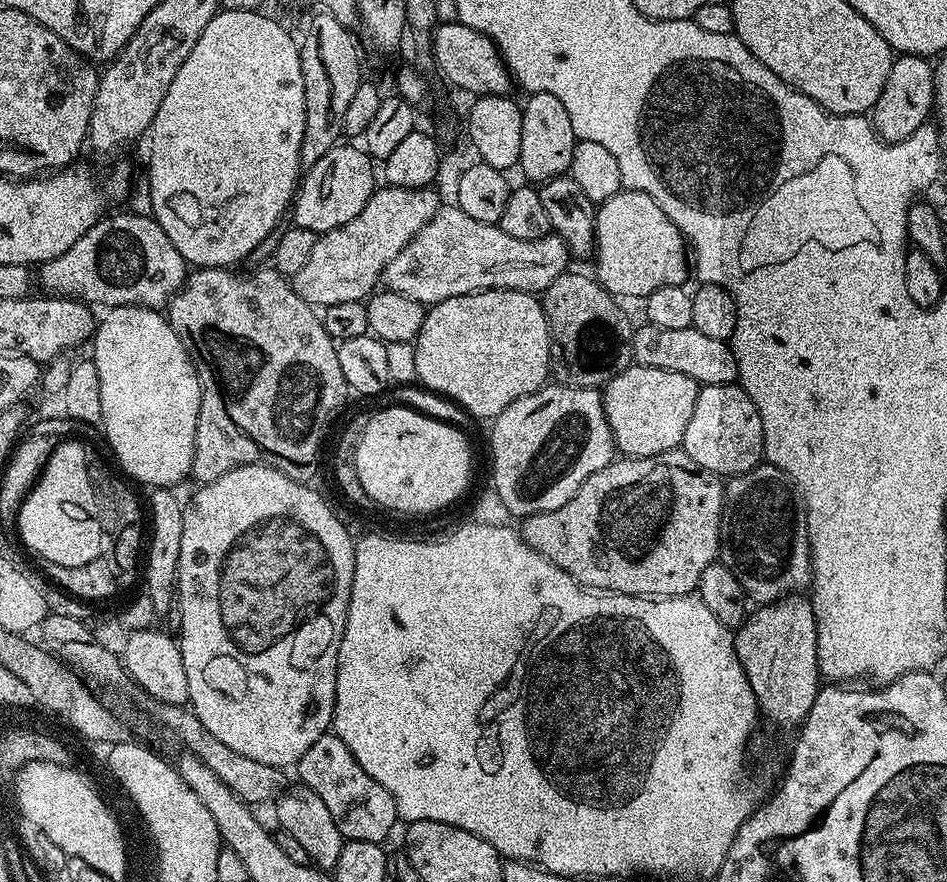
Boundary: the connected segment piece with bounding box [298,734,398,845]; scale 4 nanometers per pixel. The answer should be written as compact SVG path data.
M326 734L302 754L298 765L300 771L299 783L303 787L314 790L326 810L330 810L330 818L334 818L334 826L344 835L345 841L361 840L383 845L384 839L392 832L392 827L398 824L396 814L396 799L386 790L386 786L378 786L362 766L350 754L346 742L335 734Z

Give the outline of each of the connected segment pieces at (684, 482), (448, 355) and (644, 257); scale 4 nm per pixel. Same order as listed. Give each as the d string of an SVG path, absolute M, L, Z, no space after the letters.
M682 450L664 452L661 456L616 458L602 470L590 474L590 478L582 482L578 494L574 494L574 498L570 498L566 506L558 510L523 517L521 524L524 525L519 525L518 531L525 544L529 544L534 551L545 556L551 564L558 566L563 572L569 572L576 579L577 584L589 590L603 590L608 594L649 598L691 596L700 587L702 570L706 570L706 566L717 563L720 554L720 515L724 509L724 486L725 481L721 477L705 468L697 468L694 458L690 458Z
M491 288L485 292L446 298L425 311L422 330L414 341L418 380L425 389L460 405L469 417L491 421L510 402L534 394L549 383L548 367L554 364L554 341L543 303L533 293Z
M615 192L609 200L603 201L596 208L596 260L595 279L600 285L619 298L624 295L649 296L654 290L662 290L662 286L681 286L684 279L690 276L690 249L686 237L674 226L674 222L654 202L654 198L645 192Z

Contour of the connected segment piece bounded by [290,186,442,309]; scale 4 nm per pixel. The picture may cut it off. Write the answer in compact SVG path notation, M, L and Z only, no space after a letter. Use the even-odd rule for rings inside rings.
M377 187L370 202L362 206L362 210L346 226L338 226L334 230L317 235L314 251L302 270L291 277L293 290L308 304L321 309L334 306L338 302L363 301L373 295L374 289L381 283L384 267L408 245L434 218L434 214L442 207L442 200L435 192L435 187L426 188L394 188Z

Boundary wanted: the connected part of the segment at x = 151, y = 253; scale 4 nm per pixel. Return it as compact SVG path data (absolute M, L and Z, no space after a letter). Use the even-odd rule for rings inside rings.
M123 210L117 216L105 215L66 254L45 260L38 268L38 284L56 298L75 298L89 305L105 304L105 309L134 304L142 308L163 309L173 294L184 287L190 271L189 261L174 250L166 230L151 216L138 216Z

